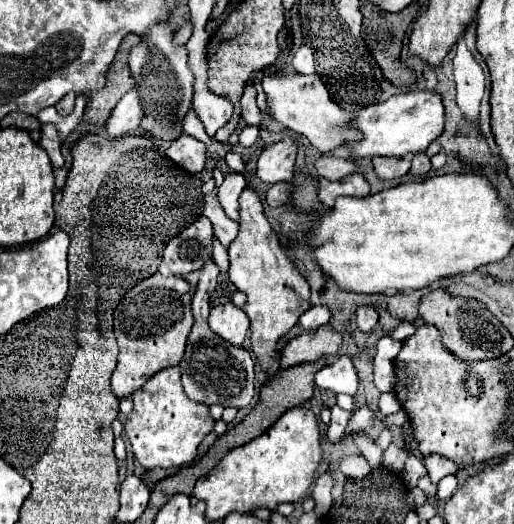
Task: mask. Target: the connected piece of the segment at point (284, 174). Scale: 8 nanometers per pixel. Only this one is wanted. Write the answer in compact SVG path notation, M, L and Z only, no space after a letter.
M284 137L262 151L256 175L260 177L260 181L270 185L290 181L294 175L294 161L296 161L296 139Z

